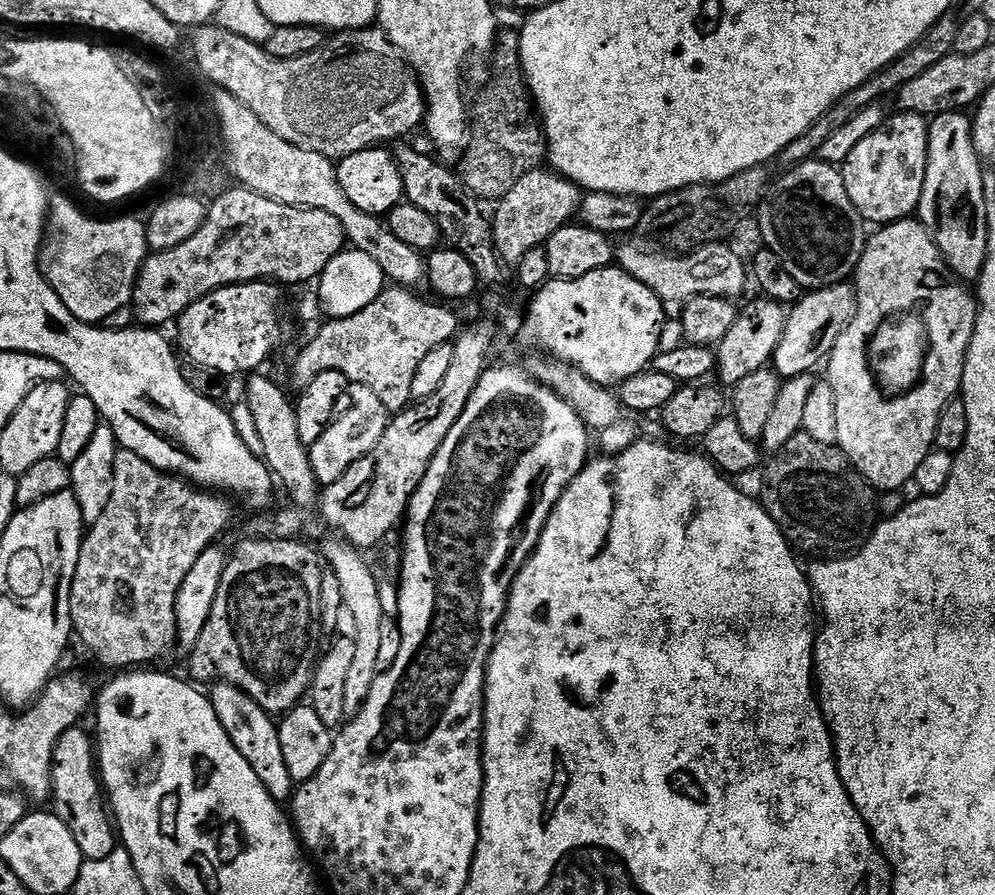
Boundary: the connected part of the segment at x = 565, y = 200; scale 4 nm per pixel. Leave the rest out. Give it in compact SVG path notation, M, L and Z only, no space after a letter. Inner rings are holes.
M536 168L525 170L522 178L512 187L510 194L503 196L495 205L496 217L491 217L492 237L494 246L501 261L505 265L519 266L522 258L530 254L530 250L543 248L548 239L559 228L565 227L568 220L580 211L582 189L572 181L565 179L558 172Z

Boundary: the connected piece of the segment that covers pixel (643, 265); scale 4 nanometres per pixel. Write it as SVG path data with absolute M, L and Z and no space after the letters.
M727 243L707 244L704 248L697 248L695 252L687 254L669 254L664 250L656 250L660 252L647 252L644 248L639 248L636 244L624 244L615 249L615 263L626 274L633 276L638 282L642 282L642 286L650 286L650 290L654 290L654 294L659 296L665 302L671 300L680 300L679 302L687 302L693 300L695 296L721 296L723 298L737 298L744 292L744 283L749 282L750 276L746 271L746 264L740 261L740 256L736 252L728 249Z

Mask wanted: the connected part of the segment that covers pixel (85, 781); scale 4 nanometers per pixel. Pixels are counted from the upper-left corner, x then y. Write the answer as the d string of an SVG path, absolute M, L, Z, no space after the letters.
M77 726L66 730L54 746L50 808L66 822L66 826L70 826L70 834L74 834L74 842L78 842L78 850L82 850L84 859L97 860L107 858L118 847L118 832L113 817L106 811L106 793L98 771L93 737L89 733L87 736L82 729Z

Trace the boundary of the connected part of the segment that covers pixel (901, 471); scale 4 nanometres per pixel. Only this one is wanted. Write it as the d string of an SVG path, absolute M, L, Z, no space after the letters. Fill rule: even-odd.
M909 218L907 220L895 220L893 224L883 225L879 230L867 237L864 253L860 259L860 265L856 267L854 273L854 287L856 290L856 308L853 310L853 316L849 318L849 322L842 330L841 336L837 338L835 346L832 348L832 354L826 361L826 369L828 368L828 376L826 376L826 382L834 390L834 402L836 403L836 413L838 414L838 434L836 435L836 444L841 452L848 458L849 465L855 468L873 489L883 490L884 492L894 492L903 489L903 484L913 479L918 470L918 466L922 466L922 458L926 458L929 452L933 451L936 443L936 427L938 426L938 418L942 414L942 410L947 406L950 401L957 399L958 393L961 391L964 382L964 359L968 357L968 347L972 341L972 335L976 329L976 314L978 311L978 300L975 295L972 296L967 292L965 285L961 283L959 279L950 271L947 264L944 263L944 257L941 256L938 246L932 241L932 233L920 223L919 219ZM921 302L924 302L926 308L922 311L922 319L926 325L926 335L929 344L923 348L923 352L920 352L920 365L925 370L932 370L938 374L942 380L942 384L936 382L922 382L916 387L912 387L909 392L903 394L895 393L891 389L891 384L887 381L880 381L880 371L875 369L875 358L877 357L872 342L872 337L876 335L878 330L885 331L887 328L896 329L901 324L907 324L907 322L915 320L920 316L919 306Z

